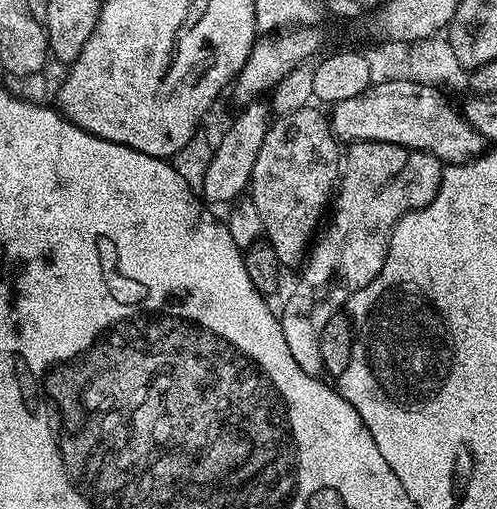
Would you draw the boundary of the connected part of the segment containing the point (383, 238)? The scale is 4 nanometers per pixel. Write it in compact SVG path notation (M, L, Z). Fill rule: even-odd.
M353 143L346 148L341 178L337 183L337 196L333 201L335 217L331 221L331 229L327 237L310 252L302 268L303 276L295 283L295 292L284 301L283 312L280 310L277 315L285 345L289 345L289 354L302 371L316 377L324 374L321 333L325 325L329 325L331 318L344 310L348 295L357 293L357 289L365 289L365 285L369 285L369 281L373 281L373 277L381 273L395 222L402 215L408 215L410 211L421 209L433 201L443 169L444 164L430 151L410 151L407 147L398 147L392 143Z

